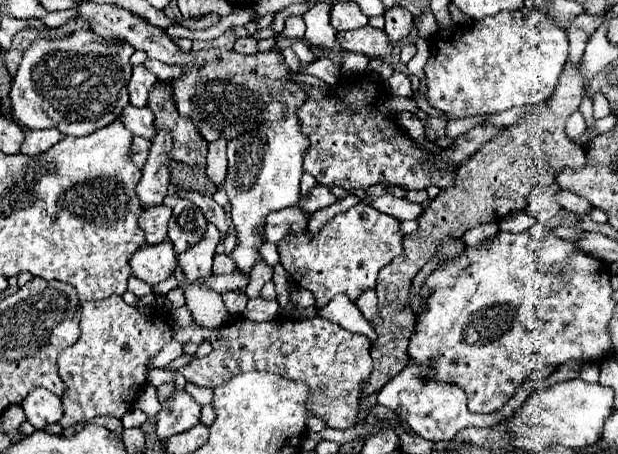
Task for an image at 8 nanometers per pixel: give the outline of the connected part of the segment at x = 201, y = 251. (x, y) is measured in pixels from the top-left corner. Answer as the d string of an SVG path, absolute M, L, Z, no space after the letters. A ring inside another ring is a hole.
M208 225L204 241L196 247L178 255L178 265L188 281L198 281L202 277L212 277L212 257L216 253L216 243L220 241L220 231L214 225Z

